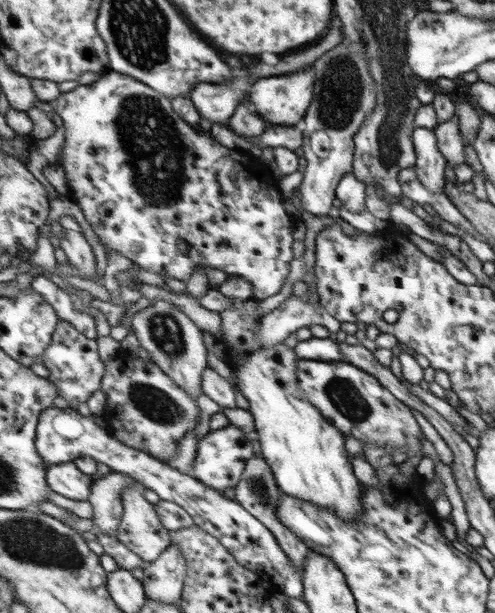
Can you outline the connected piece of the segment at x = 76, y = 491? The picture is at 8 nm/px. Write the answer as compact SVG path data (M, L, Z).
M76 462L50 466L48 482L58 493L72 500L90 500L94 480L92 475L84 474Z

